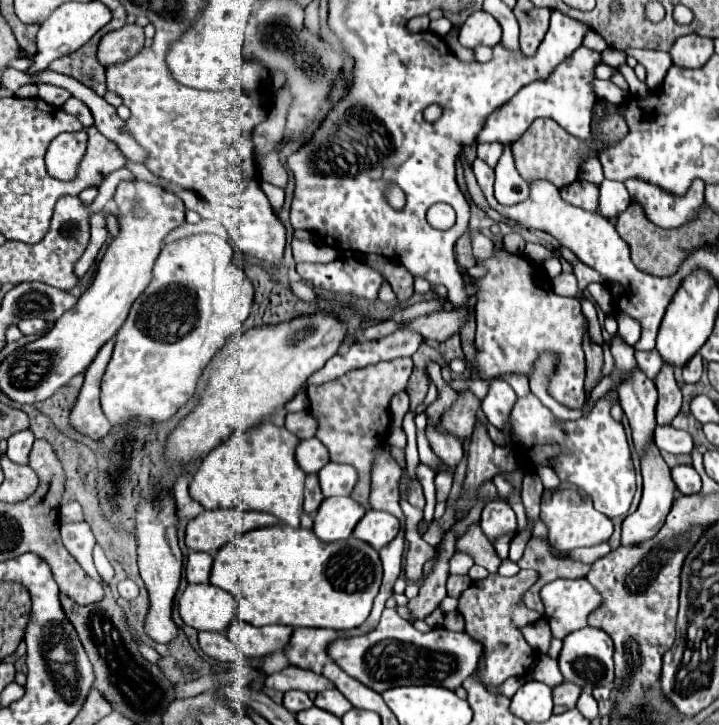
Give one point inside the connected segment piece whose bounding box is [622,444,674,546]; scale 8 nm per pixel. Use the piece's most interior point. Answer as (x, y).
(657, 498)

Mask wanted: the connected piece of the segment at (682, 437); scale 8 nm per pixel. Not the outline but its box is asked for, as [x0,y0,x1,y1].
[654,424,694,454]

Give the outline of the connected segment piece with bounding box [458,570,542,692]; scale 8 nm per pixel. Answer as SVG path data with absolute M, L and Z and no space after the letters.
M520 570L512 578L490 574L484 580L472 582L470 588L466 588L460 596L458 612L466 620L466 632L484 644L486 668L482 676L478 674L478 678L490 692L496 692L494 686L502 684L510 676L526 676L536 660L536 650L530 648L530 644L524 640L524 634L520 630L540 620L542 616L534 610L524 608L520 600L522 600L522 594L538 580L538 576L540 574L536 570Z

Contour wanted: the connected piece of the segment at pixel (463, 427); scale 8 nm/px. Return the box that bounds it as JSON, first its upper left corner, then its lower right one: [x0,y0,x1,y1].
[444,390,481,440]

